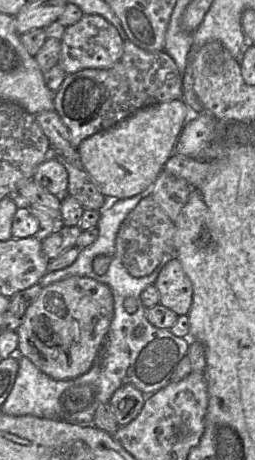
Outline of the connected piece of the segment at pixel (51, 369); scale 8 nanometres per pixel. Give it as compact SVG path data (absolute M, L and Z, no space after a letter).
M71 276L63 280L54 282L42 288L40 294L34 300L34 302L26 310L25 318L22 324L17 328L18 334L18 349L17 354L25 356L30 359L34 365L36 365L43 373L55 380L71 380L75 379L86 372L93 366L96 361L100 349L108 334L111 321L114 315L114 299L110 287L107 284L101 283L90 277Z

